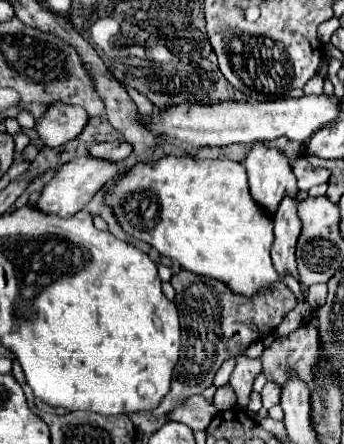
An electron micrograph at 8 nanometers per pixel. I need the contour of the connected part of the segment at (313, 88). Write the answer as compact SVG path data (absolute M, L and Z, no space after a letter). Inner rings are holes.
M318 75L314 76L303 87L304 94L305 95L309 95L309 94L321 95L323 93L323 84L324 84L323 78L321 78Z

